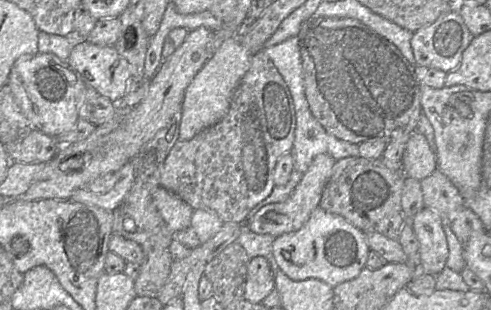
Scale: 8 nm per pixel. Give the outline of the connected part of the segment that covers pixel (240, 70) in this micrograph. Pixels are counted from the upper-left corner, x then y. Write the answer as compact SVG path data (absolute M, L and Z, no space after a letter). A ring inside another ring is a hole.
M236 35L223 42L221 47L204 64L188 85L182 104L179 140L189 141L198 133L209 128L227 115L233 94L251 66L250 53L236 40Z

